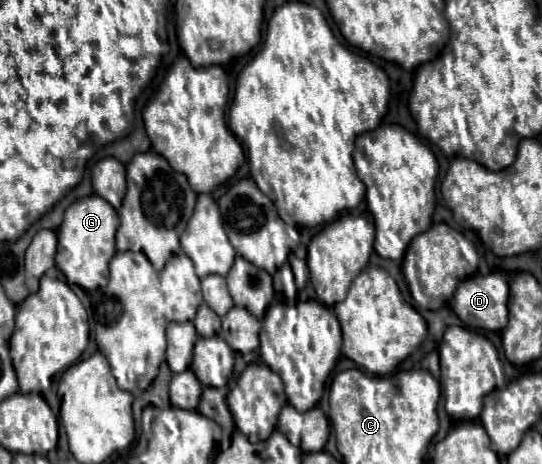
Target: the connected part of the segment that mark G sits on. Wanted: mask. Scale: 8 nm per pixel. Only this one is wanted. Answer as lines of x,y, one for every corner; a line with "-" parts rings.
97,194
81,198
65,210
65,220
57,230
59,244
57,244
55,262
59,270
65,274
69,284
81,286
87,292
107,286
107,278
109,278
107,266
115,254
117,222
119,216
113,210
113,206
109,206
109,202
105,202
103,198
97,198

